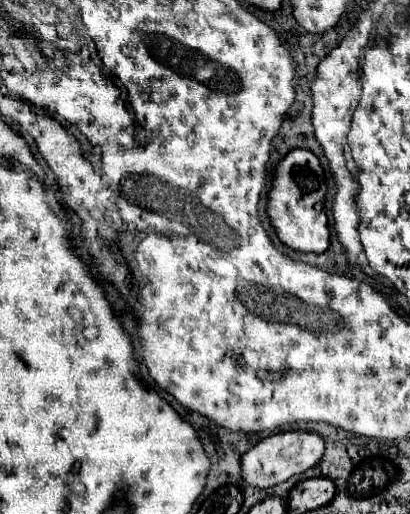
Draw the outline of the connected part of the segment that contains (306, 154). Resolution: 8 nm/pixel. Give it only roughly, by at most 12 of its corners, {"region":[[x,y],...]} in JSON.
{"region":[[286,154],[268,194],[270,224],[298,252],[330,248],[324,168]]}

